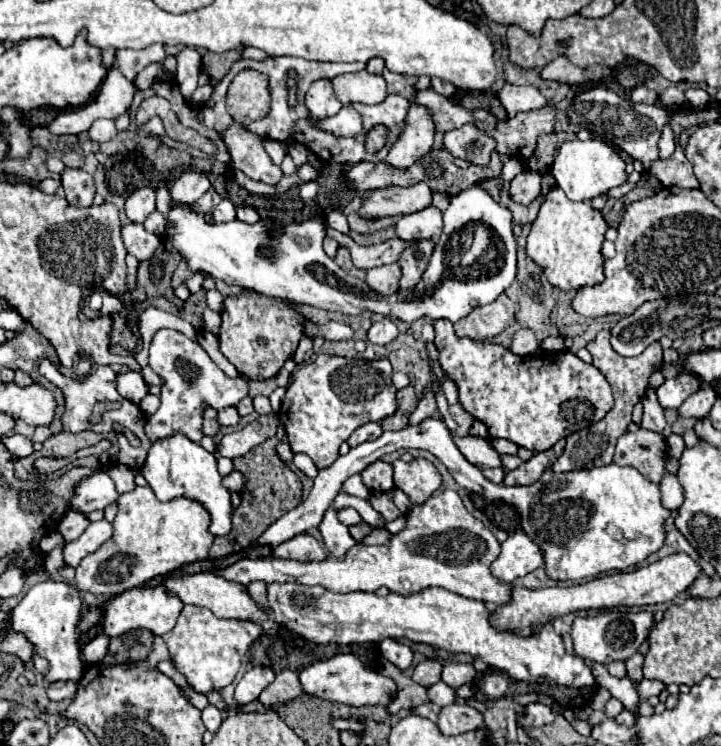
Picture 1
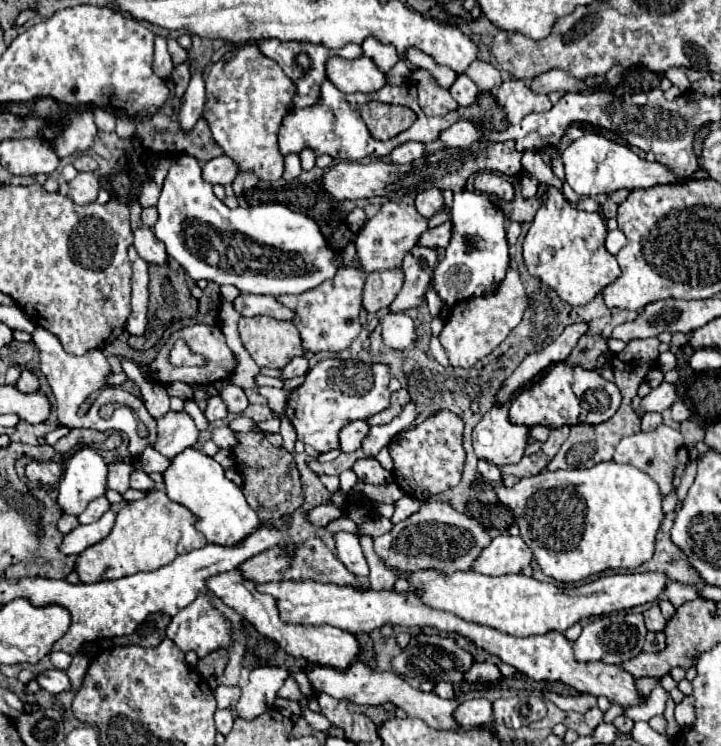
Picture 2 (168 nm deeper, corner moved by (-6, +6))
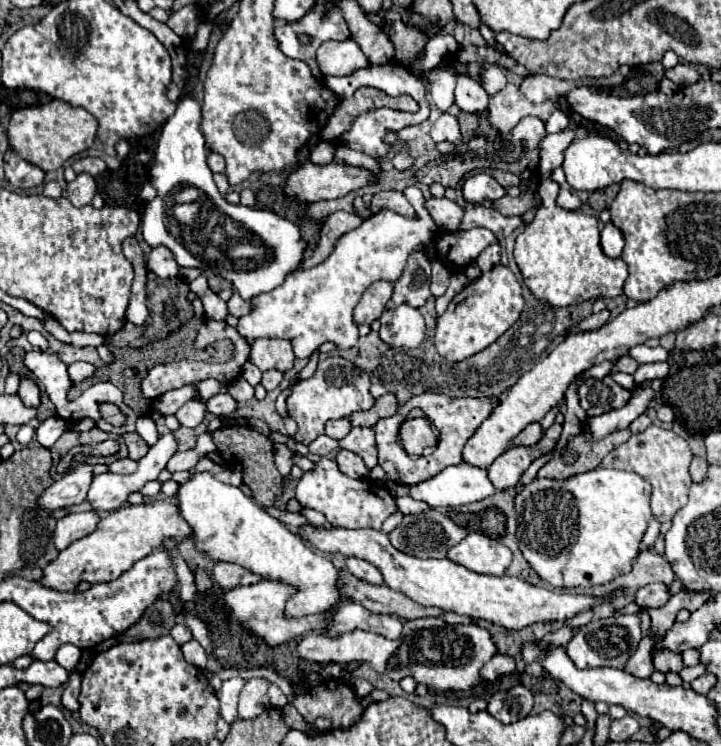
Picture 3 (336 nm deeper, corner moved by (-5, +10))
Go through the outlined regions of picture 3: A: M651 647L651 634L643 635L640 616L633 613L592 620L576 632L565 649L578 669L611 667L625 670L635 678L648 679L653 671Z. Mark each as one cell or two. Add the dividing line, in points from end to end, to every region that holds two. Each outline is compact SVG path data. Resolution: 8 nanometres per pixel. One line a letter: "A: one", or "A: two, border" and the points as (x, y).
A: two, border (643, 635), (635, 651), (625, 663), (625, 669)

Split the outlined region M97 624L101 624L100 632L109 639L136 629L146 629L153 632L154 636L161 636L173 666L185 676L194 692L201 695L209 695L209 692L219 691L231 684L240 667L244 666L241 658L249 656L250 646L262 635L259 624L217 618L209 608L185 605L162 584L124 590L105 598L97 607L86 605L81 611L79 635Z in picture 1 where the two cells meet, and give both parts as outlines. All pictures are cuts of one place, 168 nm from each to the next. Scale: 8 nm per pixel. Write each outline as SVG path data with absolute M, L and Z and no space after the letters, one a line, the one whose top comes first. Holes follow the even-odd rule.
M164 585L158 586L137 586L124 592L110 595L105 598L97 607L86 607L81 611L81 617L78 624L78 633L83 635L89 628L101 624L100 632L110 638L122 636L123 634L136 629L146 629L153 632L154 636L167 634L175 627L181 610L183 610L184 602L167 591Z
M187 604L181 610L181 615L179 615L175 627L170 632L167 632L167 634L161 635L161 638L163 638L167 645L170 661L173 663L173 666L181 672L182 676L185 676L194 692L201 695L209 695L209 692L219 691L224 686L228 686L233 682L240 667L244 666L241 658L249 656L248 650L250 650L250 646L261 635L261 626L255 624L255 622L217 618L209 608Z

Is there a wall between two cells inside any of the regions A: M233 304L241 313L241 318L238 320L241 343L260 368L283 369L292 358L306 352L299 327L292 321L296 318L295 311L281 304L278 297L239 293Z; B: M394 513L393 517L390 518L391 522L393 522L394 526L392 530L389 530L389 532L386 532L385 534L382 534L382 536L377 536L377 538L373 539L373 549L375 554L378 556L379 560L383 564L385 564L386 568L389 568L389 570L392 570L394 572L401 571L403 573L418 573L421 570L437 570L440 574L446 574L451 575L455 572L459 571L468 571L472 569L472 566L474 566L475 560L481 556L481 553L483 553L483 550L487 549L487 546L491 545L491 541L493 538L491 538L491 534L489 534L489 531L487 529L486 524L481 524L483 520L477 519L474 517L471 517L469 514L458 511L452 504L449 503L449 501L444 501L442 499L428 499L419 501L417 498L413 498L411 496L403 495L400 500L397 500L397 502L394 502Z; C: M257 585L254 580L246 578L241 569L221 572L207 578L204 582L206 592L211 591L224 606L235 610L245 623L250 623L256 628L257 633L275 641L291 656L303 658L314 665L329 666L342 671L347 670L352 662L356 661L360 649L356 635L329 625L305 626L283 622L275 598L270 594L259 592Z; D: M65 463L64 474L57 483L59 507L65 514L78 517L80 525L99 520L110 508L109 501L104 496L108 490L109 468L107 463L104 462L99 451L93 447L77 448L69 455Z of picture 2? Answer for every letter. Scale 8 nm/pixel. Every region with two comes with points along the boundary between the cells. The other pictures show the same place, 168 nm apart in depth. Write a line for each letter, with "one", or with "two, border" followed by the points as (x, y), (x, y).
A: two, border (241, 316), (264, 313), (278, 319), (291, 321)
B: two, border (421, 501), (414, 513), (394, 525)
C: one
D: two, border (103, 495), (91, 501), (77, 516)

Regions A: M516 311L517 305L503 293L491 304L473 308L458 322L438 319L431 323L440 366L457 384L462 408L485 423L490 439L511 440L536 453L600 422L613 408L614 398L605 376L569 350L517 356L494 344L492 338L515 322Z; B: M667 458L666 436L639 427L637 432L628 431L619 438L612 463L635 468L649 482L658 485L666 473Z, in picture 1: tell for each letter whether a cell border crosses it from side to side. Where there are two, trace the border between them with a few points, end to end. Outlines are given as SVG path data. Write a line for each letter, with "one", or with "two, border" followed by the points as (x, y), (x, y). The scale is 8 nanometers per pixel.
A: two, border (453, 323), (454, 333), (458, 337), (490, 341)
B: one

